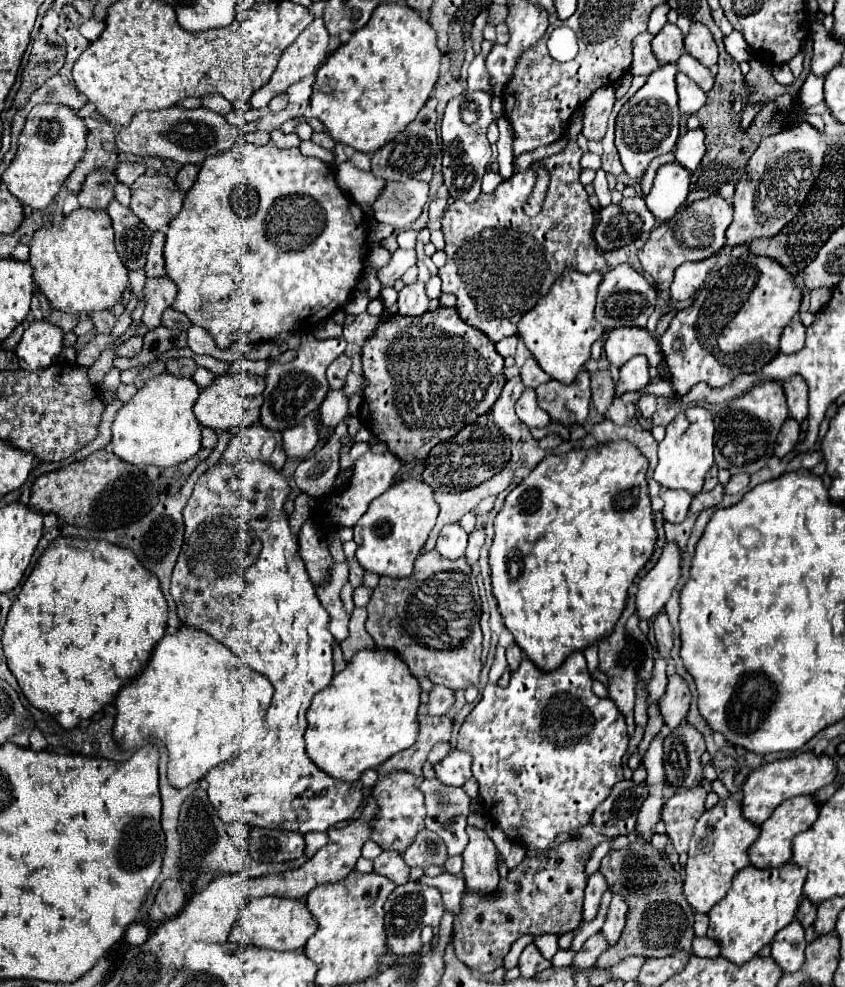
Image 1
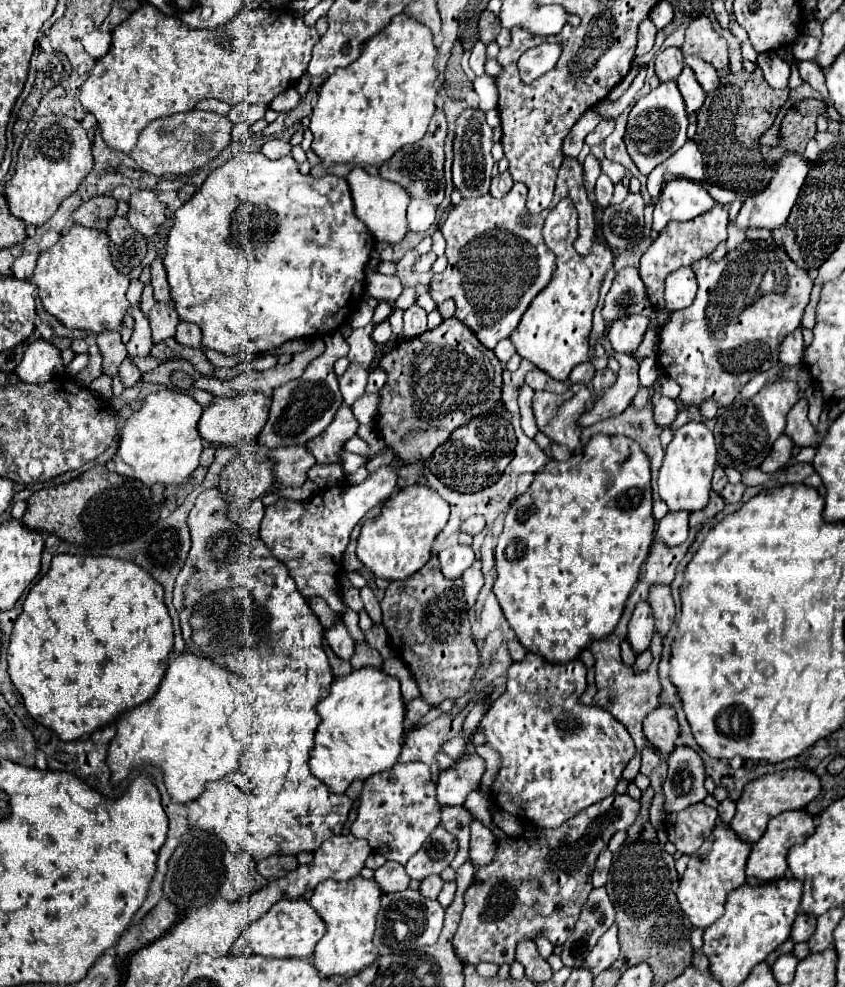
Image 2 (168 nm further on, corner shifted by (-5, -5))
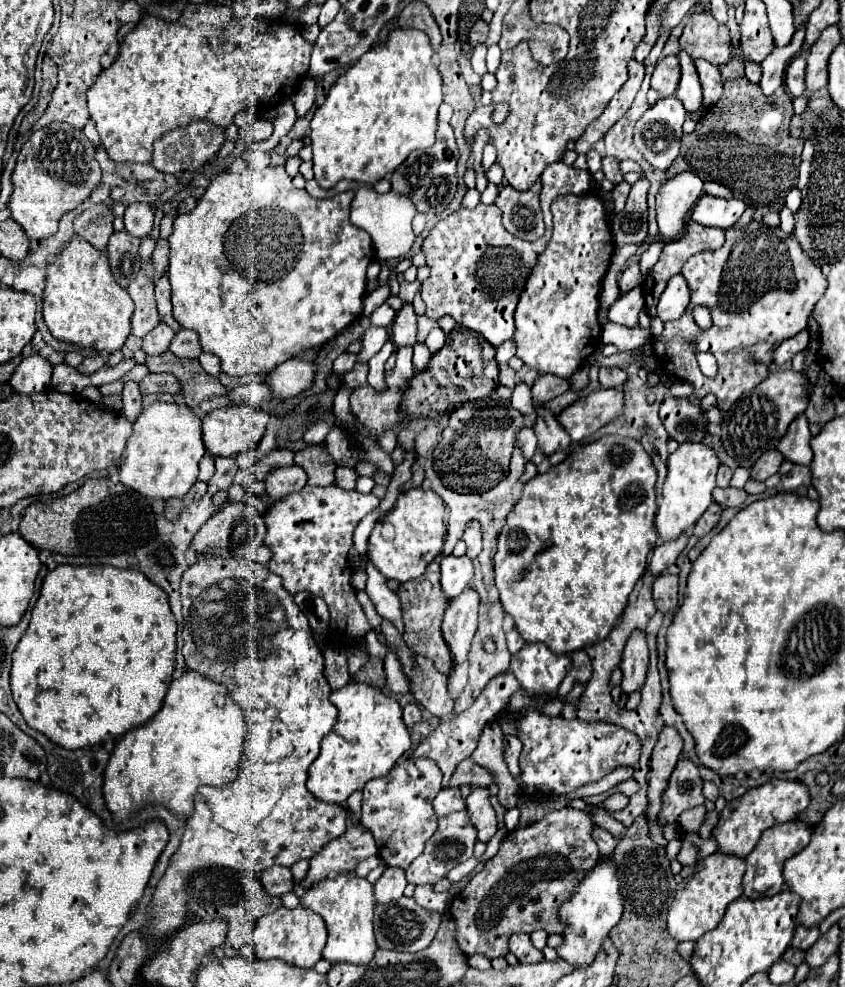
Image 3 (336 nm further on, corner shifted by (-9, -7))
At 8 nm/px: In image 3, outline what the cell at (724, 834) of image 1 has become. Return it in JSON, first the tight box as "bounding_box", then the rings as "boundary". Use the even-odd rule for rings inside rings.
{"bounding_box":[666,852,746,942],"boundary":[[[714,852],[712,856],[698,862],[694,874],[684,884],[684,888],[680,892],[676,892],[674,902],[668,910],[668,918],[666,918],[668,934],[676,942],[684,942],[684,940],[696,942],[702,934],[714,930],[722,922],[728,904],[742,896],[744,870],[746,870],[746,864],[742,858],[726,856],[720,852]]]}

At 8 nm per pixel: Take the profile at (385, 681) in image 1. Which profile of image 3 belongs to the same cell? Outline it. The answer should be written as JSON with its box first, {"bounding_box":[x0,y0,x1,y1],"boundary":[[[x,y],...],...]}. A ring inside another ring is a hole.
{"bounding_box":[306,682,410,804],"boundary":[[[350,682],[348,686],[334,690],[330,700],[338,710],[338,718],[332,732],[322,740],[320,756],[308,770],[306,788],[314,792],[318,800],[344,804],[346,798],[352,792],[362,790],[368,780],[390,772],[396,760],[410,750],[410,734],[402,722],[400,704],[370,684]]]}

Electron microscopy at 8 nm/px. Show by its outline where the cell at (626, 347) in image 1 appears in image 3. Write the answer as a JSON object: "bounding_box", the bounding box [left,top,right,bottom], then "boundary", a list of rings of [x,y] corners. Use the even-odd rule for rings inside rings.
{"bounding_box":[608,288,644,328],"boundary":[[[634,288],[626,294],[620,294],[616,298],[616,302],[612,304],[612,308],[608,310],[608,318],[616,324],[634,328],[638,326],[638,312],[644,306],[644,298],[642,298],[642,290]]]}

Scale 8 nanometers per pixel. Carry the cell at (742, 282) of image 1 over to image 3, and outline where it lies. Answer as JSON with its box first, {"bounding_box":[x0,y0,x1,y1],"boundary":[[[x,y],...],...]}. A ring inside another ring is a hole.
{"bounding_box":[652,220,828,410],"boundary":[[[752,220],[744,228],[728,228],[726,242],[714,252],[698,252],[682,266],[680,272],[690,288],[690,304],[682,318],[664,324],[664,332],[652,338],[654,354],[662,366],[674,376],[690,382],[694,386],[694,400],[704,398],[706,394],[716,394],[720,408],[728,410],[744,392],[750,392],[756,384],[768,376],[772,364],[774,348],[790,336],[796,336],[800,330],[808,328],[808,318],[814,310],[814,304],[824,294],[828,282],[822,270],[804,256],[798,240],[792,234],[782,232],[780,228],[766,226],[764,222]],[[696,304],[708,304],[712,314],[712,328],[700,330],[692,318],[692,308]],[[698,352],[712,352],[718,360],[716,378],[706,378],[696,362]]]}

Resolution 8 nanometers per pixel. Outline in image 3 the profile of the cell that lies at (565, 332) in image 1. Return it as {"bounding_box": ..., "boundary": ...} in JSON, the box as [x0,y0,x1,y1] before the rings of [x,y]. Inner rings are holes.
{"bounding_box":[514,194,614,380],"boundary":[[[596,194],[558,196],[550,208],[554,216],[554,234],[546,250],[538,256],[536,268],[532,268],[524,284],[524,290],[520,294],[520,300],[514,312],[514,320],[516,320],[514,344],[516,344],[516,356],[526,366],[530,366],[540,374],[556,374],[568,380],[598,348],[598,338],[602,330],[598,324],[598,294],[600,294],[602,278],[614,254],[614,244],[612,244],[604,202]]]}

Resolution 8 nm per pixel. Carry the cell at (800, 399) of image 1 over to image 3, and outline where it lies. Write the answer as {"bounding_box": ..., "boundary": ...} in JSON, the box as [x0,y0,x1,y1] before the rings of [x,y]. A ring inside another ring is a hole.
{"bounding_box":[776,416,812,466],"boundary":[[[798,416],[786,436],[780,440],[780,444],[776,446],[778,452],[782,452],[782,456],[786,460],[790,460],[792,464],[804,464],[808,466],[812,460],[812,448],[810,448],[810,430],[808,430],[808,420],[806,416]]]}

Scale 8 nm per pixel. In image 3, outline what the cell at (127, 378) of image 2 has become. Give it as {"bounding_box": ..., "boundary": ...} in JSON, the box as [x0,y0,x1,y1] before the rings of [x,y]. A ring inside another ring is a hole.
{"bounding_box":[122,382,142,422],"boundary":[[[126,382],[124,390],[122,390],[122,398],[124,398],[124,406],[122,406],[122,414],[130,420],[136,422],[138,414],[142,412],[142,394],[138,390],[136,382]]]}

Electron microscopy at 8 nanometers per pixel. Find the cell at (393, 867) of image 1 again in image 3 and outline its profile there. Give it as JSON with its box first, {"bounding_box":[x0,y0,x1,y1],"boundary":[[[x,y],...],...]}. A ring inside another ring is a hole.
{"bounding_box":[374,868,406,904],"boundary":[[[386,868],[386,872],[374,884],[374,898],[380,904],[390,904],[392,900],[402,898],[406,888],[406,874],[402,868]]]}

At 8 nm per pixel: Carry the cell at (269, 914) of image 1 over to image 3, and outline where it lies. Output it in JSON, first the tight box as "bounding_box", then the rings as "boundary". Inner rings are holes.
{"bounding_box":[254,906,326,968],"boundary":[[[282,906],[270,912],[268,916],[262,916],[254,932],[254,948],[258,958],[280,958],[300,968],[314,968],[316,962],[322,958],[324,944],[326,944],[326,924],[322,916],[304,906],[298,906],[294,910]]]}

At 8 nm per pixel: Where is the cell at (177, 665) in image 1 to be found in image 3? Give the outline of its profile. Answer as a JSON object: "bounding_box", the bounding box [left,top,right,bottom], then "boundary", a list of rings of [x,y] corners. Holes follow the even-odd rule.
{"bounding_box":[102,672,246,822],"boundary":[[[186,672],[180,678],[172,680],[162,710],[148,724],[126,732],[116,742],[116,748],[104,770],[102,790],[104,790],[106,808],[112,812],[114,822],[124,822],[150,804],[160,804],[168,808],[174,816],[190,816],[194,808],[192,796],[198,786],[208,784],[222,788],[228,782],[232,782],[232,778],[238,776],[244,736],[246,736],[244,710],[238,708],[238,704],[230,698],[224,686],[206,680],[196,672]]]}

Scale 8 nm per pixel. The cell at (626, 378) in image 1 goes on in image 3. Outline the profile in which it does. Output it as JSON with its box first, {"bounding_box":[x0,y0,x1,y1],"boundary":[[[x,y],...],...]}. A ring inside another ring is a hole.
{"bounding_box":[558,388,624,442],"boundary":[[[618,388],[594,390],[582,400],[572,402],[568,408],[558,414],[562,428],[568,432],[572,442],[580,442],[582,438],[594,434],[598,428],[620,416],[624,410],[624,396]]]}

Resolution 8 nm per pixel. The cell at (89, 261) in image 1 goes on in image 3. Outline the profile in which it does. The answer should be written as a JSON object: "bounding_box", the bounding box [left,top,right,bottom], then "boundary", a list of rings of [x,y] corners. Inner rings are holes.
{"bounding_box":[44,236,134,354],"boundary":[[[74,236],[68,248],[48,266],[44,300],[44,322],[56,340],[110,354],[120,350],[130,336],[134,302],[112,278],[106,252],[92,248],[80,236]]]}

